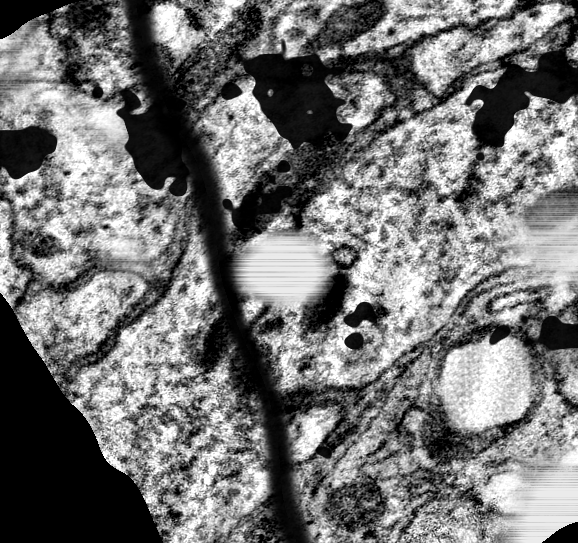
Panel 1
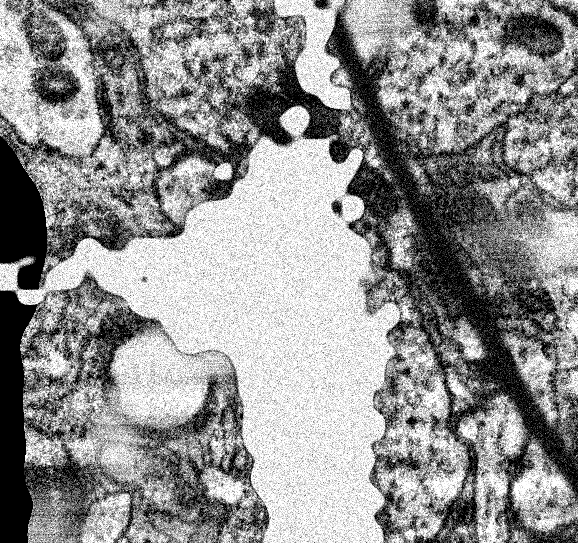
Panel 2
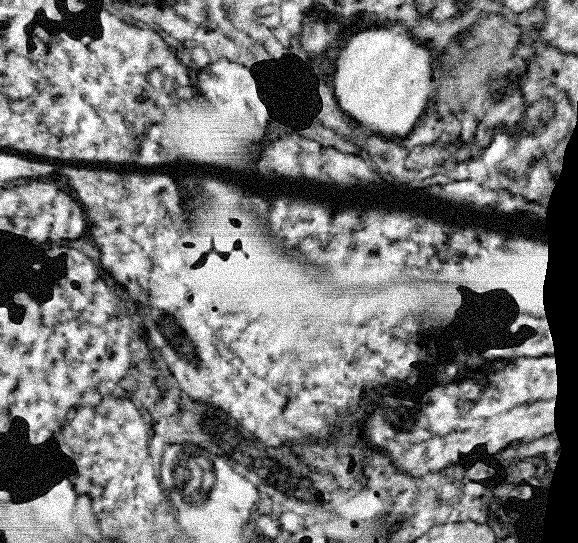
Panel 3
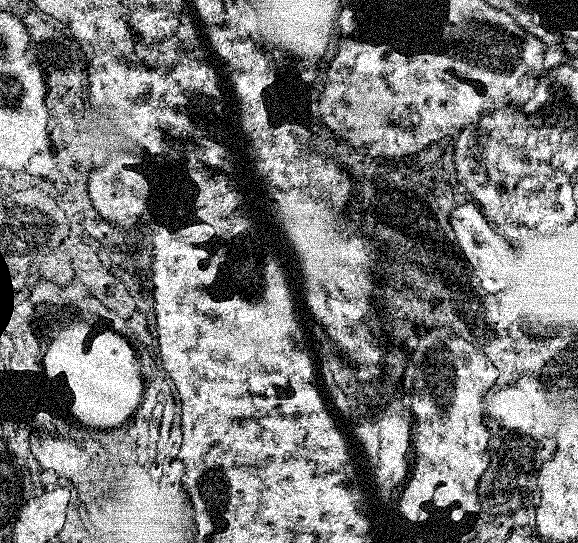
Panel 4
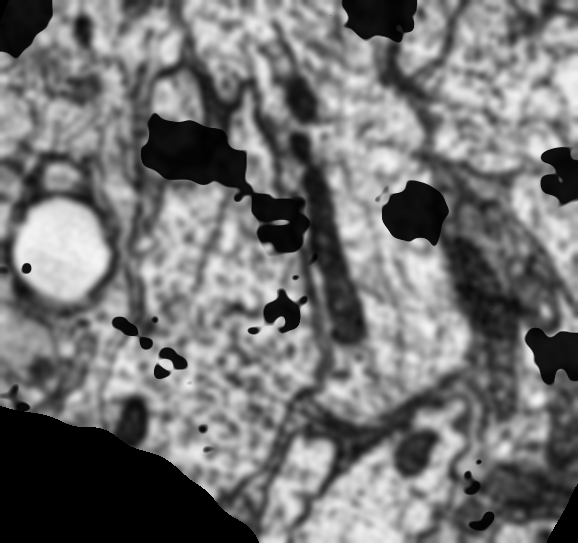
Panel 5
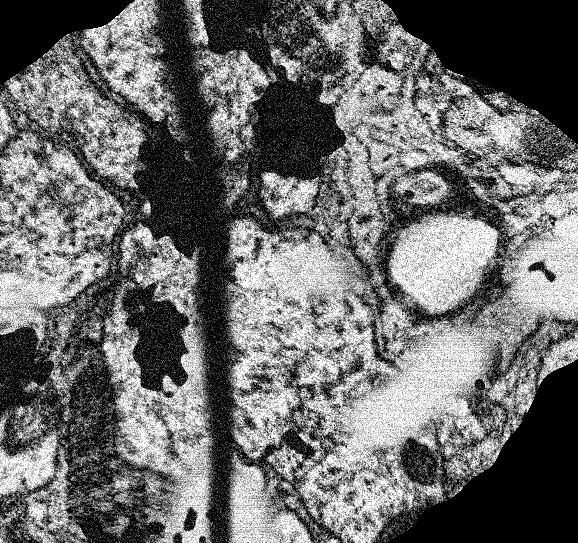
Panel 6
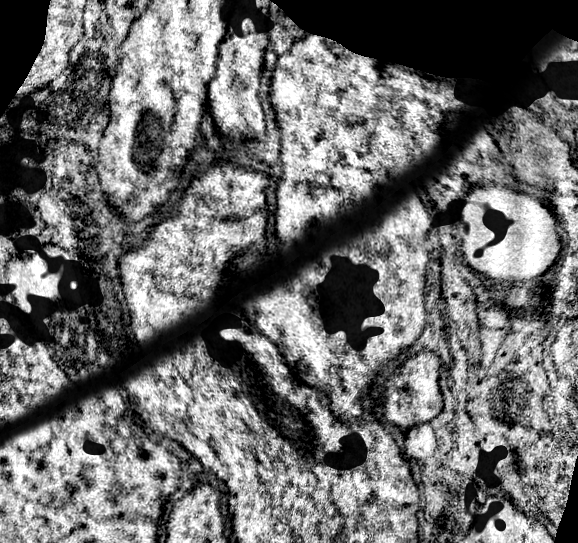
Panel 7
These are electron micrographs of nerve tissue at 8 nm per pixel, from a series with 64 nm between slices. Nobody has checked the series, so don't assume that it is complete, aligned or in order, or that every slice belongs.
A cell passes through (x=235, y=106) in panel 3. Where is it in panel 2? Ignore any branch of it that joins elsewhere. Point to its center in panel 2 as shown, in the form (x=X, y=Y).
(x=186, y=188)

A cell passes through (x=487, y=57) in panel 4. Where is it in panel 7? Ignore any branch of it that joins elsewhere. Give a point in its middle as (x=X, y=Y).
(x=73, y=477)

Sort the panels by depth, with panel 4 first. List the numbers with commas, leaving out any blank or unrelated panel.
4, 2, 1, 7, 5, 6, 3

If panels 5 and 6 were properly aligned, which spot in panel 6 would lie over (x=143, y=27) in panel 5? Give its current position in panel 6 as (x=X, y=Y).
(x=303, y=71)

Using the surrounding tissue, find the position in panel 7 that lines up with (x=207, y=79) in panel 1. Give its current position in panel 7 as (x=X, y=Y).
(x=110, y=299)

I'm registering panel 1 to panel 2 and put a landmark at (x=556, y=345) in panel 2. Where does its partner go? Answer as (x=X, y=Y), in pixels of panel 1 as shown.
(x=266, y=8)

